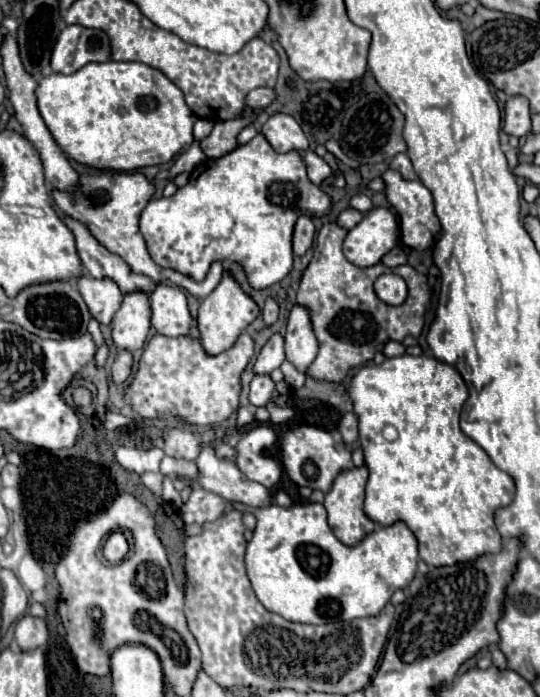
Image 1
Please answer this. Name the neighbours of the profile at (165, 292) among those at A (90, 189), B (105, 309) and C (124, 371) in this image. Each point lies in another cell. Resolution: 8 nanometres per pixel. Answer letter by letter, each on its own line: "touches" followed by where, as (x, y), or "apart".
A: touches (173, 284)
B: apart
C: apart

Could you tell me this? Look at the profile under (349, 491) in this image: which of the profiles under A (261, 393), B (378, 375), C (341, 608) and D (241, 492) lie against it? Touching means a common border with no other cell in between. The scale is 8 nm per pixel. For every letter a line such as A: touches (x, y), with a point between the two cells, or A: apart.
A: apart
B: touches (364, 497)
C: touches (337, 537)
D: apart

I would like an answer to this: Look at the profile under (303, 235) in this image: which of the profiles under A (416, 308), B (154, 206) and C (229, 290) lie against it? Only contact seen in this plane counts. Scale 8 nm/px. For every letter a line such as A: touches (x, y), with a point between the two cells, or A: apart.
A: touches (314, 238)
B: touches (293, 229)
C: apart

